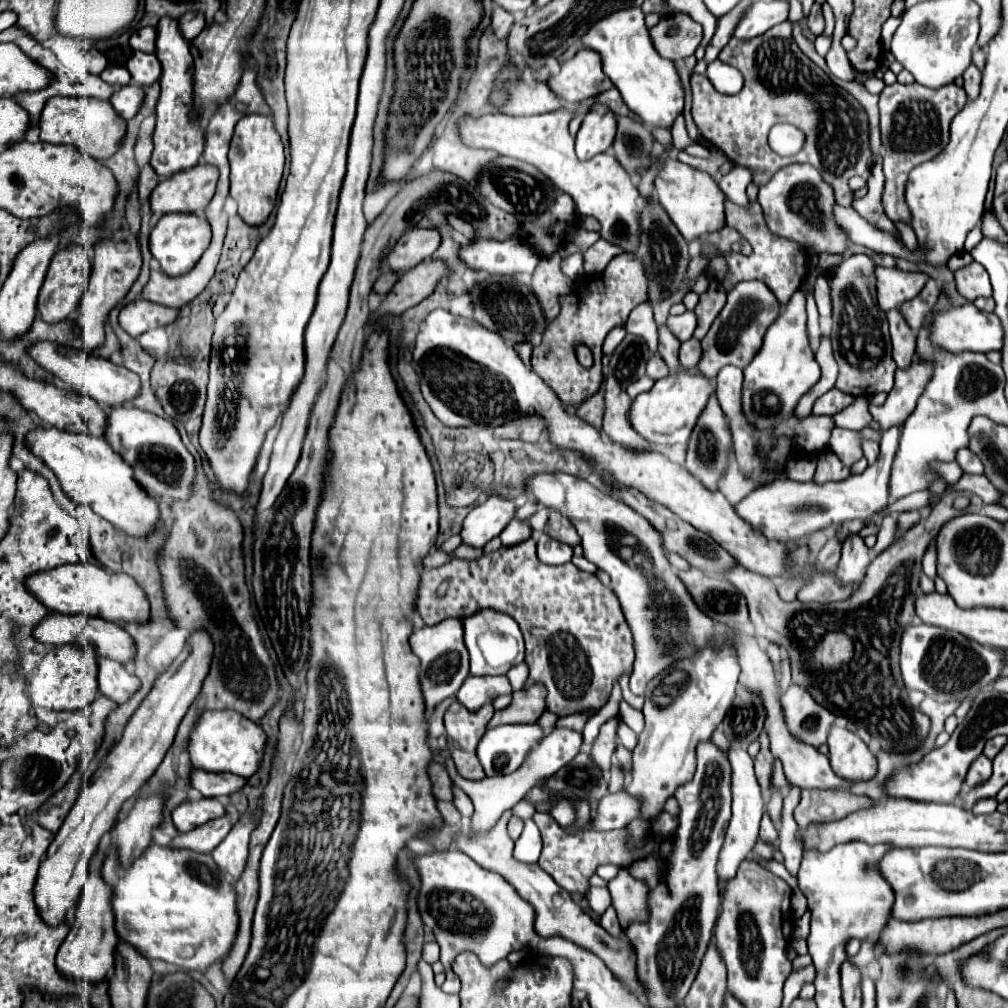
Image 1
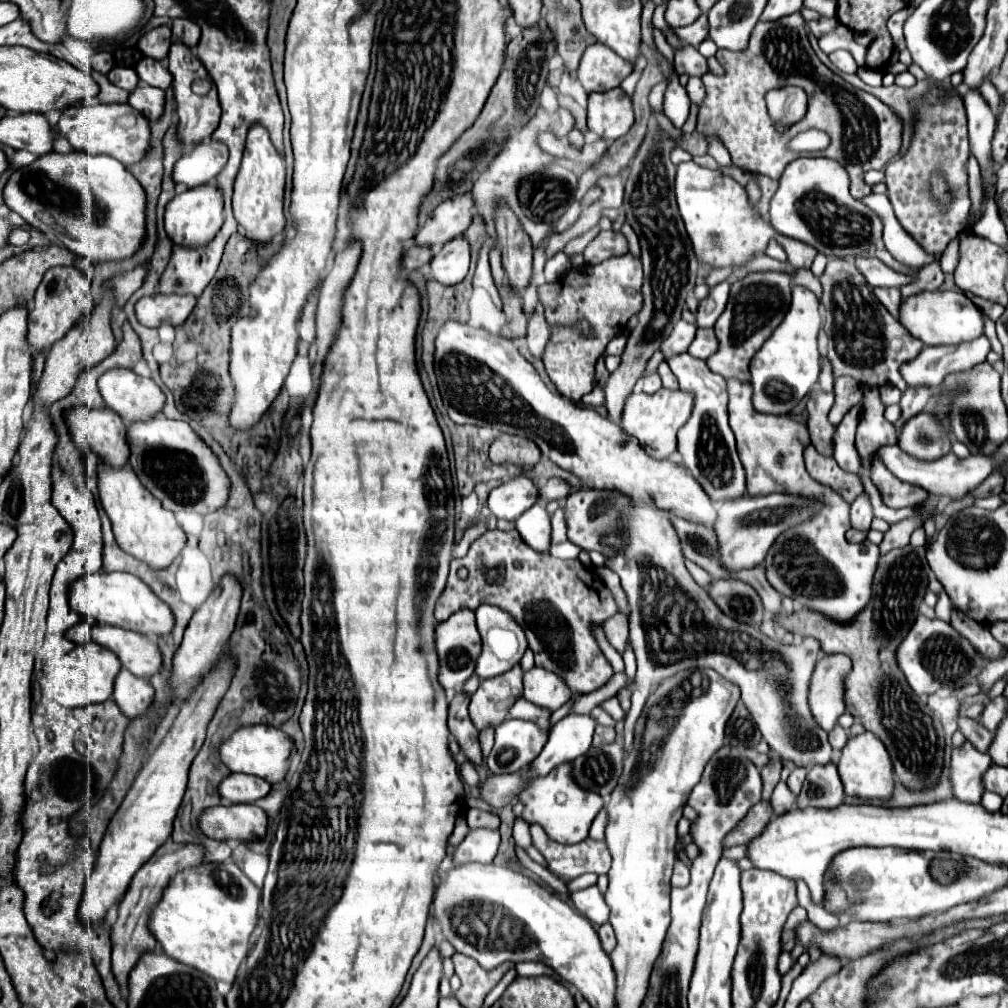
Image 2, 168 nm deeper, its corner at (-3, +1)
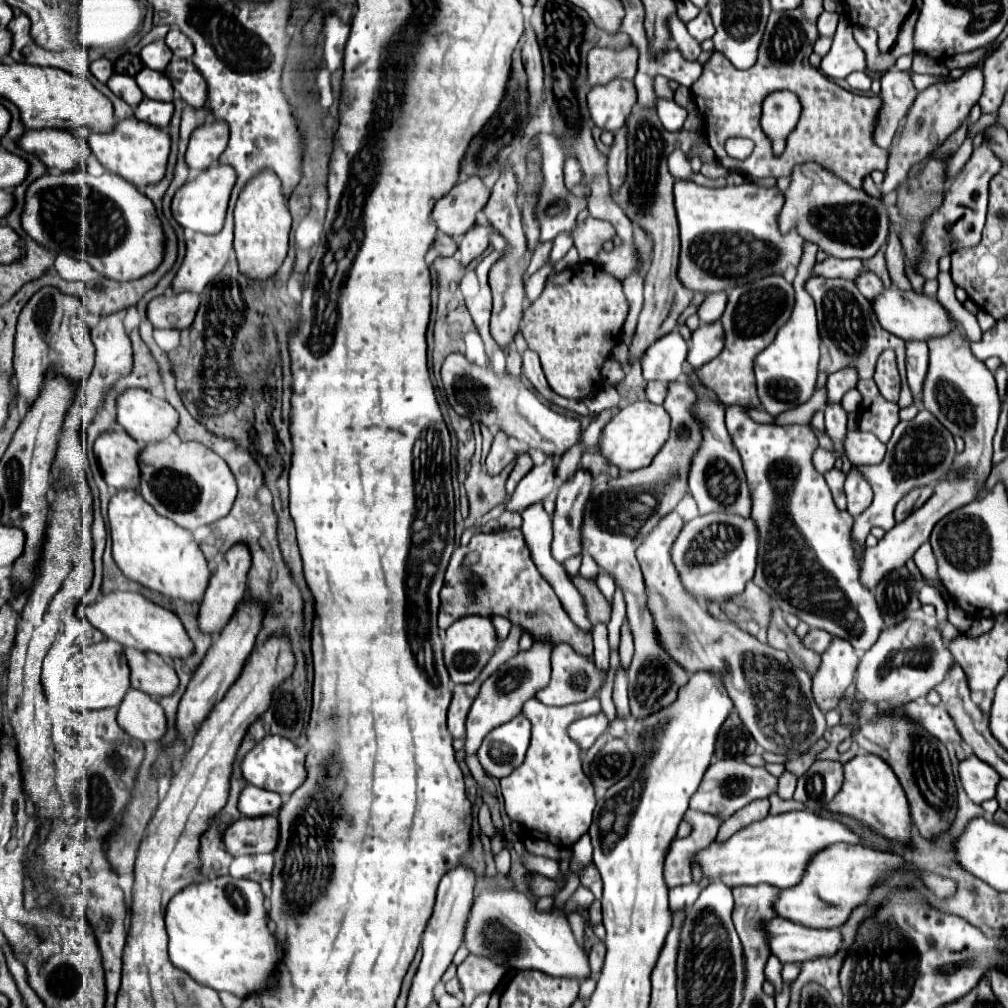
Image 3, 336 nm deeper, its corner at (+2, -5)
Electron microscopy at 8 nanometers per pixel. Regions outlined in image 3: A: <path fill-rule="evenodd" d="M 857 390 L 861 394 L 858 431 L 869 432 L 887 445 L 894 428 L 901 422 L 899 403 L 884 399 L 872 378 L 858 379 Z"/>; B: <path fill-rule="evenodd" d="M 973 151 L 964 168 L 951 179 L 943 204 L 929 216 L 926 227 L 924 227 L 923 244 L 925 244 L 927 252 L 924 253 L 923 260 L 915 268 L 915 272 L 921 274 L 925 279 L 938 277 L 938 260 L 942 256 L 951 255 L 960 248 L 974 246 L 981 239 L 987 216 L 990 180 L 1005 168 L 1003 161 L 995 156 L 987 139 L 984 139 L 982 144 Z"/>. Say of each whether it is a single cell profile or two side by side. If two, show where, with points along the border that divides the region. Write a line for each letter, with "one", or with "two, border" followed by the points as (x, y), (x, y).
A: one
B: one

